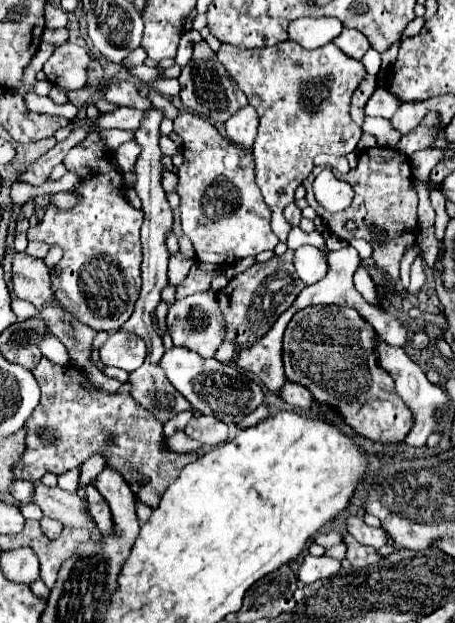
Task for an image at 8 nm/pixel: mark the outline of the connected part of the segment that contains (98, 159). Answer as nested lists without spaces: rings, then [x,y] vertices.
[[[87,135],[79,145],[75,145],[75,147],[65,155],[63,163],[67,165],[69,171],[75,171],[75,173],[79,173],[79,175],[85,179],[85,181],[75,189],[75,193],[81,193],[81,195],[83,195],[83,201],[81,201],[81,205],[77,205],[77,207],[73,207],[73,209],[69,209],[69,211],[61,211],[61,209],[53,207],[53,205],[49,203],[49,205],[45,207],[45,215],[43,215],[41,223],[39,223],[37,227],[31,227],[27,232],[27,237],[29,241],[45,241],[45,243],[49,243],[49,245],[55,243],[55,245],[59,245],[59,247],[63,249],[63,259],[55,265],[55,269],[51,269],[51,287],[53,287],[55,297],[61,301],[61,305],[63,305],[73,317],[77,317],[81,323],[93,327],[95,331],[113,333],[113,331],[117,331],[117,329],[125,323],[125,319],[129,319],[129,315],[133,313],[135,301],[137,301],[139,291],[141,291],[141,263],[143,263],[143,251],[141,251],[139,231],[141,231],[141,225],[143,225],[143,211],[133,209],[133,207],[125,201],[125,197],[121,195],[121,191],[123,191],[123,175],[117,171],[117,167],[113,165],[113,161],[103,153],[103,145],[101,145],[101,141],[99,141],[99,135]]]

